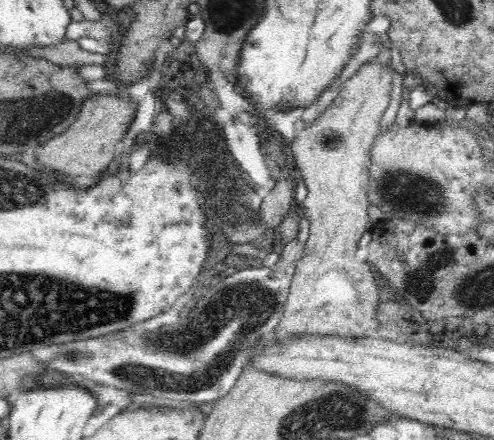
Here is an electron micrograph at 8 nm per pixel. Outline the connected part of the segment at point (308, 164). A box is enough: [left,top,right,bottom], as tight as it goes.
[278,60,394,345]

